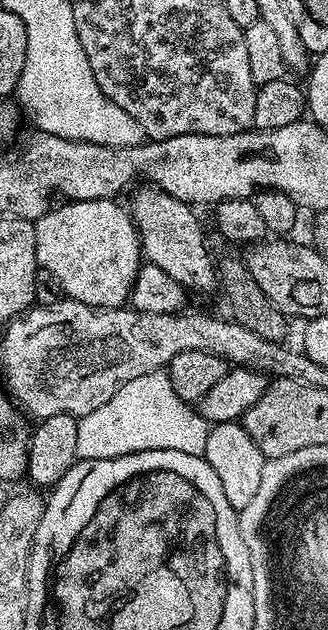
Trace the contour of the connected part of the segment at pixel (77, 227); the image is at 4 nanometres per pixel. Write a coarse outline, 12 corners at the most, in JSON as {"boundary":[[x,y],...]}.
{"boundary":[[107,197],[35,222],[38,266],[68,300],[128,302],[143,254]]}

